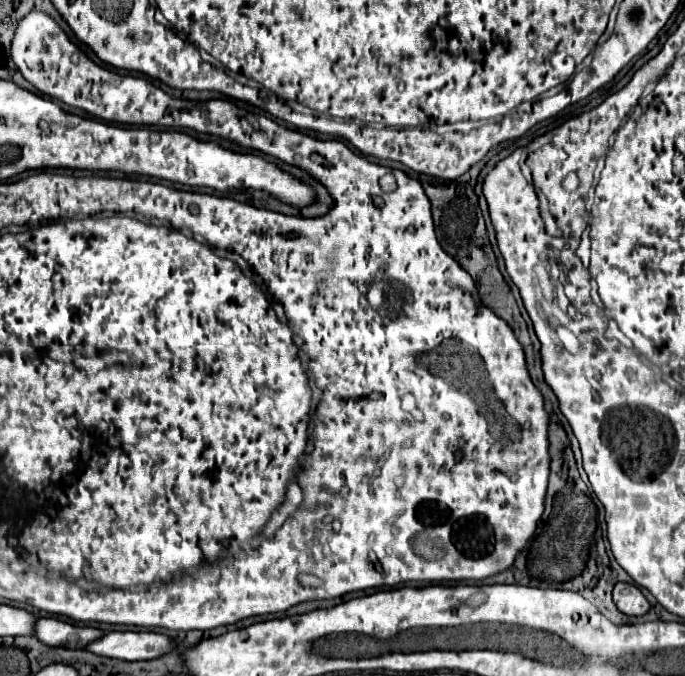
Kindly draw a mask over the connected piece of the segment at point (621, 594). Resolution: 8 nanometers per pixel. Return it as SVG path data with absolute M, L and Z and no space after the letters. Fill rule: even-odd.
M616 583L614 587L614 603L624 615L644 615L650 609L648 599L636 585L630 583Z

